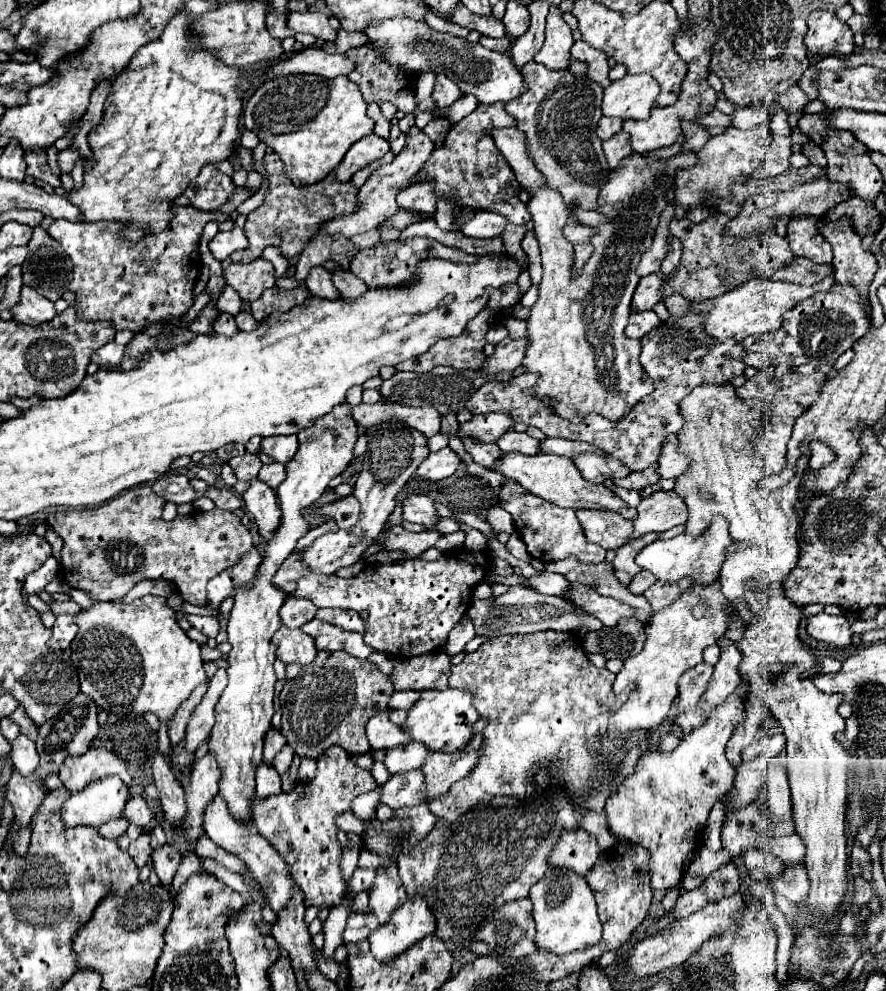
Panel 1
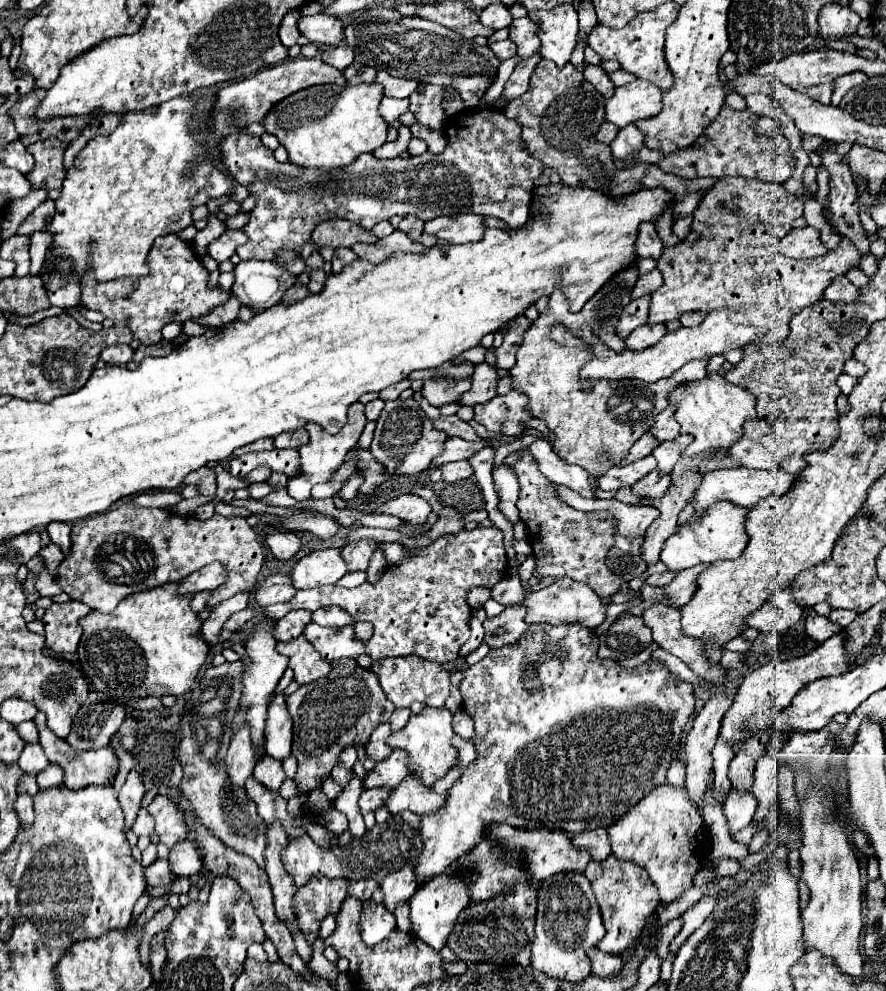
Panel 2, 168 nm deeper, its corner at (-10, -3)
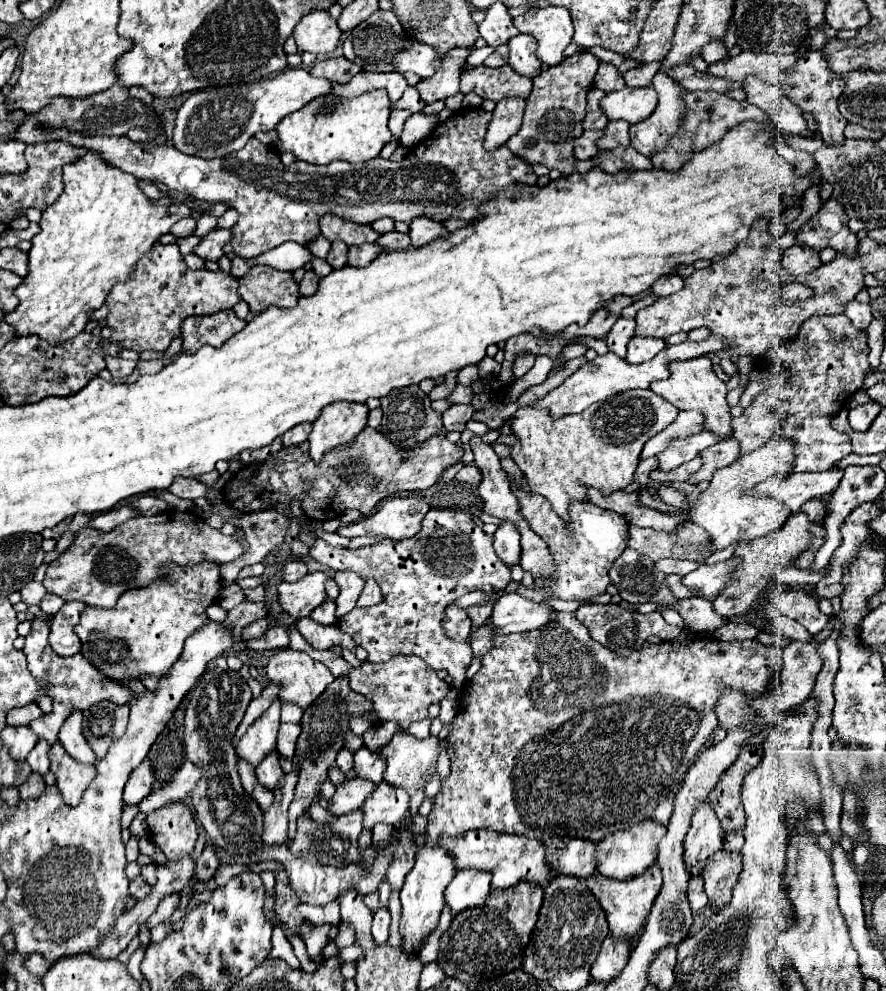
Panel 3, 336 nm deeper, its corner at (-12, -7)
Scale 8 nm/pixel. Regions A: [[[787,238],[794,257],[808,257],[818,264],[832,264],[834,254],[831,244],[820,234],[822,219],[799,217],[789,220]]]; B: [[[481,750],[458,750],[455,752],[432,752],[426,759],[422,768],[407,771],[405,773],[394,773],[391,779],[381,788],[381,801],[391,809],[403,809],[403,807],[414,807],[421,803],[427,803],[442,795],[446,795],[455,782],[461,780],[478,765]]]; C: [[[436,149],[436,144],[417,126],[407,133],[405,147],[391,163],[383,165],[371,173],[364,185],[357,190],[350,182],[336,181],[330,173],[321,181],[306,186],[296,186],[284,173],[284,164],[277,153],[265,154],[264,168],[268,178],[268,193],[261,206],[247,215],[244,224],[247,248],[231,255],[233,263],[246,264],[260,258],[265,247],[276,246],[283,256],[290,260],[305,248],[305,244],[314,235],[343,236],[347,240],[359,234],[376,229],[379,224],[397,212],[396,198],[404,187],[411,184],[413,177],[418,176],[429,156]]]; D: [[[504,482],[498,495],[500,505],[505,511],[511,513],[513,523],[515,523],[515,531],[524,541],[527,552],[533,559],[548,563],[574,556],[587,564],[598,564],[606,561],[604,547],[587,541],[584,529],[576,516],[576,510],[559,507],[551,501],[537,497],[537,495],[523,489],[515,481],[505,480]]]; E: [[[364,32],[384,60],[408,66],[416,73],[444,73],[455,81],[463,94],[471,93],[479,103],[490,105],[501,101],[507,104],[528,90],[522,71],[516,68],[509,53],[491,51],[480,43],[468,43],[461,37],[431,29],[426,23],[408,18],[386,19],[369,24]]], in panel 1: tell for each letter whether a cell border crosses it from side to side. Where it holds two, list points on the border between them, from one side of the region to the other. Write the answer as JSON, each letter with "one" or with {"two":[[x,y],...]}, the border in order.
{"A":"one","B":{"two":[[422,768],[421,772],[426,779],[425,790],[428,799]]},"C":{"two":[[358,190],[356,192],[354,209],[323,222],[317,229],[318,233]]},"D":"one","E":"one"}

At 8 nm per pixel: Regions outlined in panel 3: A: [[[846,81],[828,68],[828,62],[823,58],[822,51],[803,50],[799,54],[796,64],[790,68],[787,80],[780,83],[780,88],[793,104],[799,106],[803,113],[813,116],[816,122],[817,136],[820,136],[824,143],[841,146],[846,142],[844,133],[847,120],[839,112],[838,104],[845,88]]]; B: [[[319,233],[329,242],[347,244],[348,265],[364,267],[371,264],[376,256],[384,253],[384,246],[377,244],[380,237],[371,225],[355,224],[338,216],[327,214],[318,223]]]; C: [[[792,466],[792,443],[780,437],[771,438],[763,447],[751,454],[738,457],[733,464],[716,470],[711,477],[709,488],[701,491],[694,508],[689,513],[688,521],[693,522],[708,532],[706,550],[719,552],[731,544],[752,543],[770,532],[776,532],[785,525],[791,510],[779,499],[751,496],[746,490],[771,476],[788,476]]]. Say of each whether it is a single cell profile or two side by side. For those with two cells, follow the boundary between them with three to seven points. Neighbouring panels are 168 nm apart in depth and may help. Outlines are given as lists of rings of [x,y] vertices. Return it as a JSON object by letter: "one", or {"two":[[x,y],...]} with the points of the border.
{"A":"one","B":{"two":[[376,243],[353,244],[349,247]]},"C":"one"}

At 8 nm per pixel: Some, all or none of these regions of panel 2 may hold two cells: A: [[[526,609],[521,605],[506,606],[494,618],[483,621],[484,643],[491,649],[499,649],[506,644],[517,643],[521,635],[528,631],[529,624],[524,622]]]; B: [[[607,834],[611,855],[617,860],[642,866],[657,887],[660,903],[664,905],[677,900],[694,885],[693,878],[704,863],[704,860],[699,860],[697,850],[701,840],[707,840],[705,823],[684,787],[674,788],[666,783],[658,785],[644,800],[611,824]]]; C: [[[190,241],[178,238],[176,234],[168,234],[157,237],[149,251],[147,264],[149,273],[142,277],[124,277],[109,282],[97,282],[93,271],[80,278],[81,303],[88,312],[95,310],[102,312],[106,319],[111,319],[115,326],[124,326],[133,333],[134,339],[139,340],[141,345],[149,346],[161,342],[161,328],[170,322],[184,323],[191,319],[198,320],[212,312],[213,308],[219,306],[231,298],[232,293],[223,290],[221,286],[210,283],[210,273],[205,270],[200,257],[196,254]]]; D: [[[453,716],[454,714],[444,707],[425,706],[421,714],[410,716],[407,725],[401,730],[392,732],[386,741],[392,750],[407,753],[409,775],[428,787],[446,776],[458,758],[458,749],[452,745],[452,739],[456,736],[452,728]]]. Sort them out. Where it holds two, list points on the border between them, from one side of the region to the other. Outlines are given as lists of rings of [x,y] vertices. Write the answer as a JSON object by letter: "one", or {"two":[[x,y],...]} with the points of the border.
{"A":"one","B":"one","C":"one","D":"one"}

